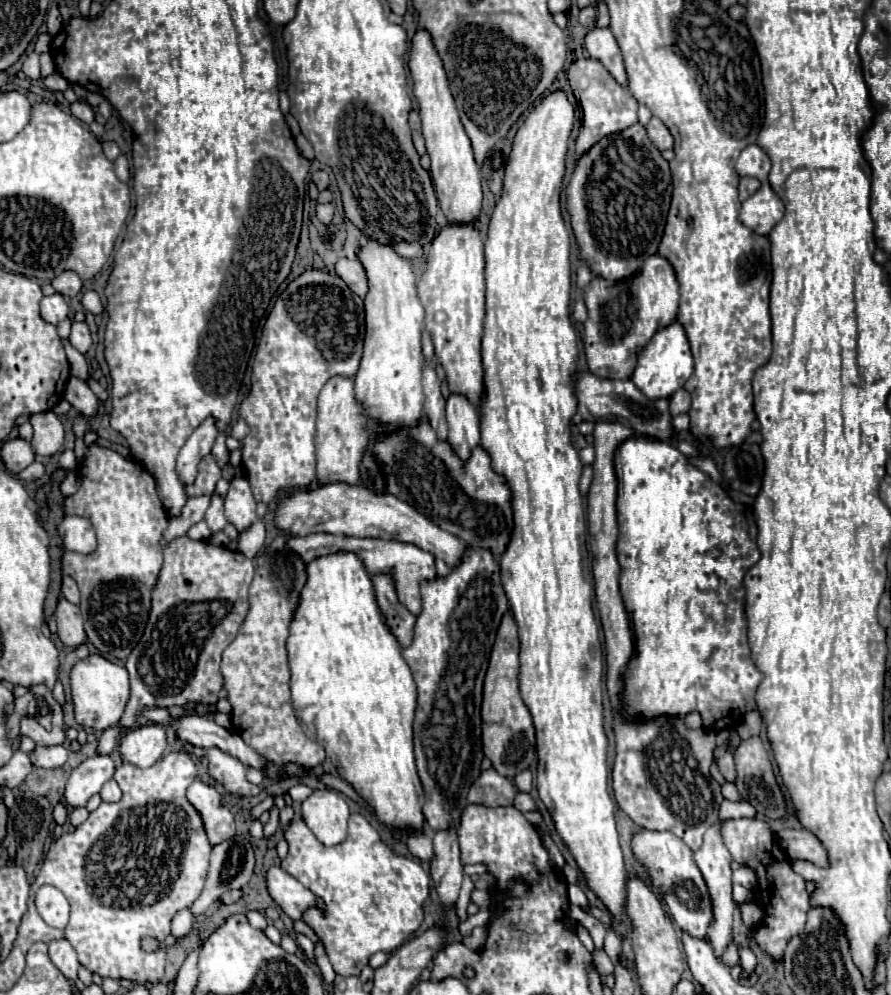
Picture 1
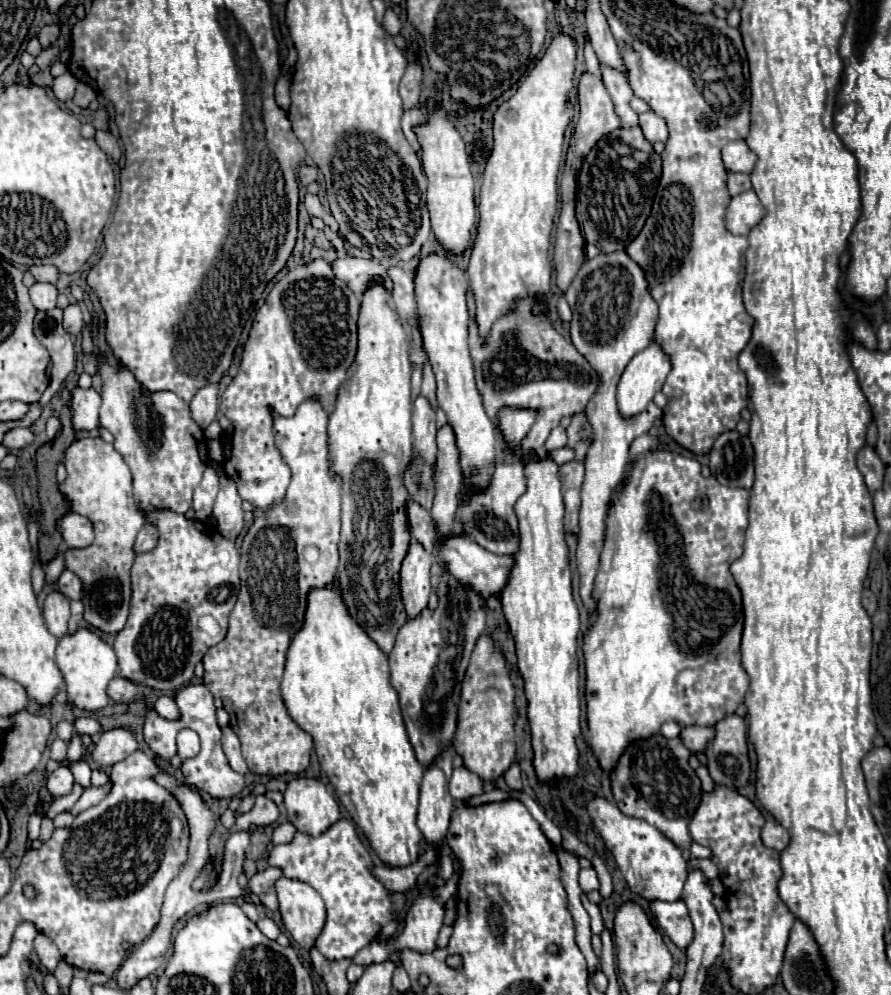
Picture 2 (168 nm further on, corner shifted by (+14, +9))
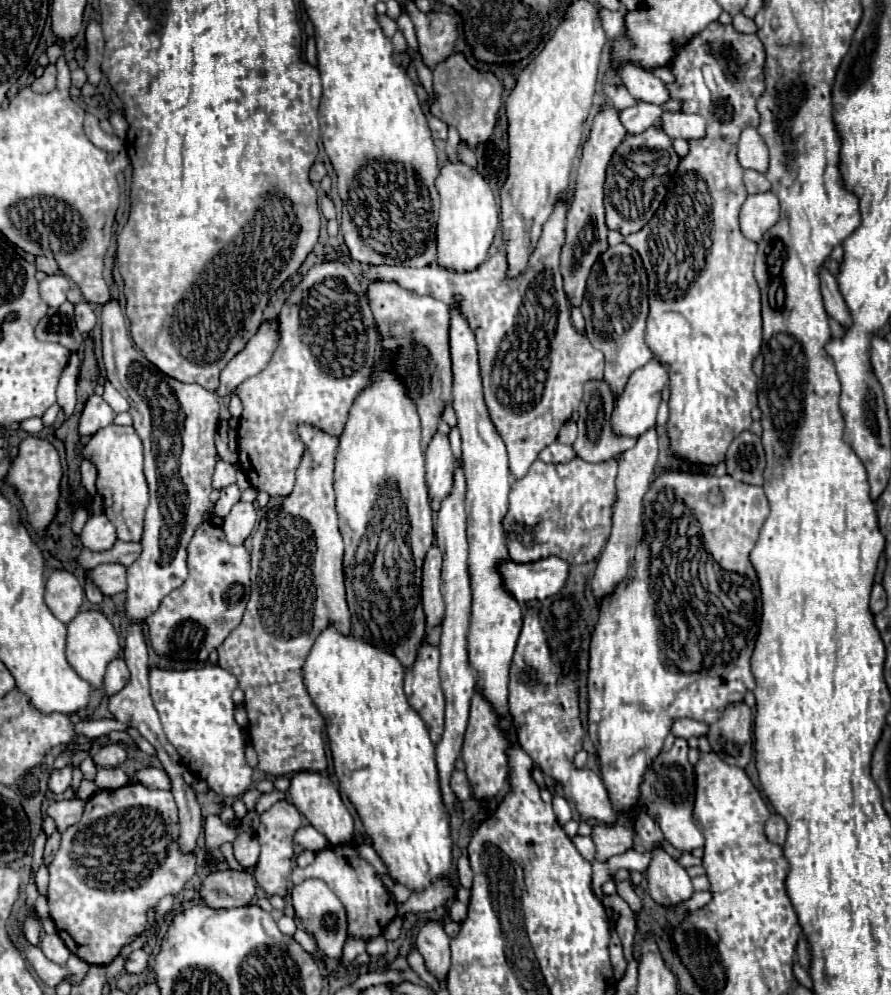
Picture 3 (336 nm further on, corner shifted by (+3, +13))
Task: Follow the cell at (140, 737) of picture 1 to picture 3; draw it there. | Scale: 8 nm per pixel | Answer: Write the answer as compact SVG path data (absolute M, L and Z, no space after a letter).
M107 744L93 756L93 762L95 762L95 766L109 768L109 766L123 764L125 758L127 758L127 752L121 744Z

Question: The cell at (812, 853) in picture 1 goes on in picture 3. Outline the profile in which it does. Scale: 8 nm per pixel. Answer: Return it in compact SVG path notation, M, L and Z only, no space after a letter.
M771 814L771 818L765 824L765 834L767 834L767 838L773 844L783 846L785 836L787 836L787 824L785 824L785 820L779 814Z

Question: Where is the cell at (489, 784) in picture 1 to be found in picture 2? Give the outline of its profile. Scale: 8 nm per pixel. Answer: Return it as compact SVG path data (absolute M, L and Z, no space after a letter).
M460 766L454 768L450 778L450 794L454 800L468 800L472 796L480 796L484 792L484 780L470 772L468 768Z

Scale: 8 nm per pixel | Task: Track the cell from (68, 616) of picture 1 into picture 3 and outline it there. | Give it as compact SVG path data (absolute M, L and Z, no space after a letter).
M55 570L45 584L45 604L61 620L71 622L83 604L83 586L67 570Z

